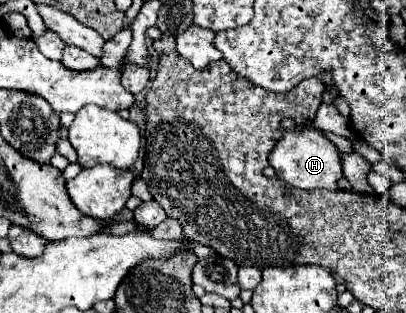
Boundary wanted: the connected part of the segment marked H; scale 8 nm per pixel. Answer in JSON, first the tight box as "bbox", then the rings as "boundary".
{"bbox":[270,122,342,190],"boundary":[[[312,122],[298,126],[302,132],[290,132],[282,128],[282,138],[270,154],[270,166],[276,170],[276,176],[286,184],[300,190],[336,190],[336,182],[342,178],[342,164],[338,162],[338,148],[312,126]]]}

